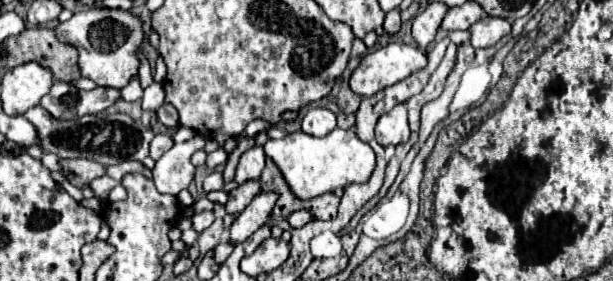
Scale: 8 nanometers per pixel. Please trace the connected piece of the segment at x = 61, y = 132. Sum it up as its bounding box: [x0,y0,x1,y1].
[26,108,154,166]

